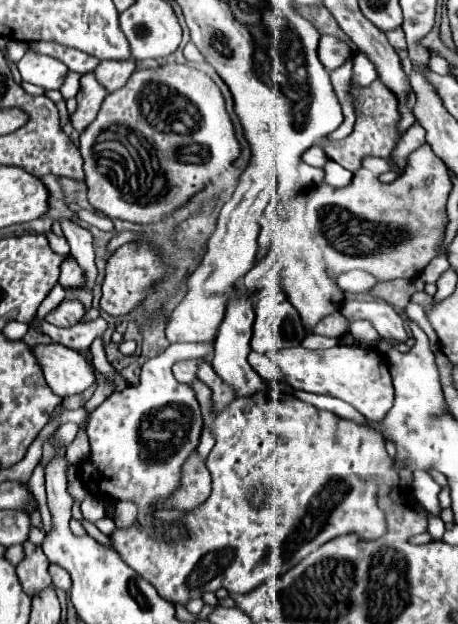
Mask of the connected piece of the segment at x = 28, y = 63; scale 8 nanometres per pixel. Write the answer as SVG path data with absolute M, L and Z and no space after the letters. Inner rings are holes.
M26 51L26 55L16 63L16 67L22 75L22 81L44 89L60 89L68 73L68 67L62 61L34 51Z

